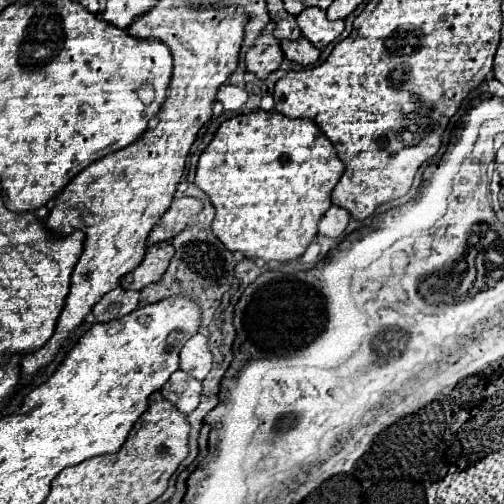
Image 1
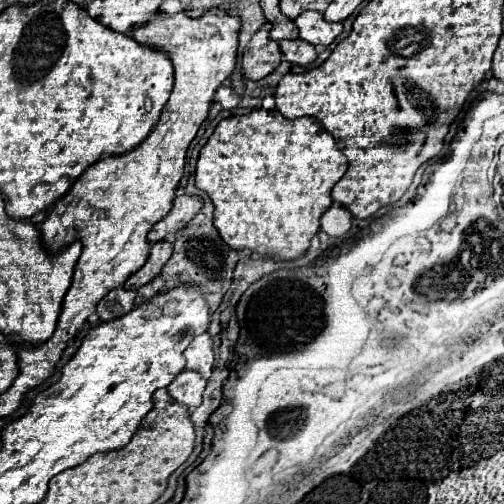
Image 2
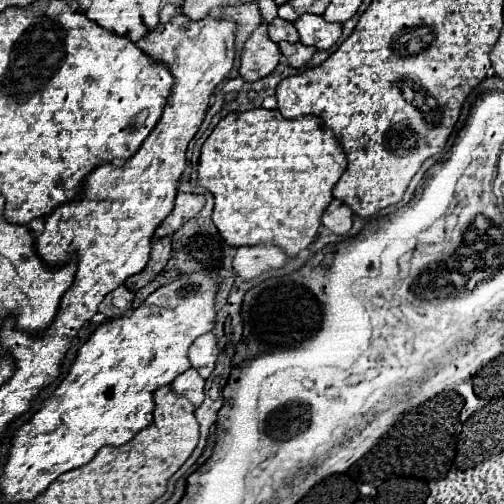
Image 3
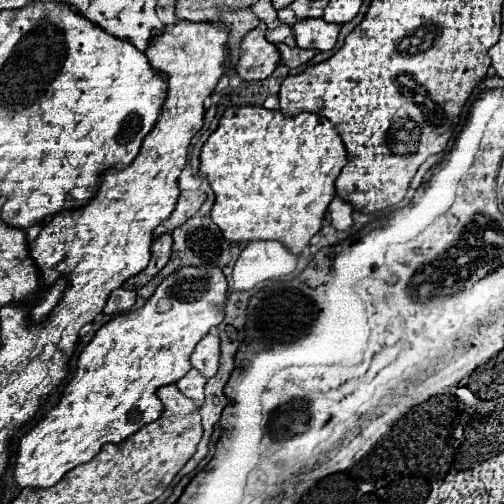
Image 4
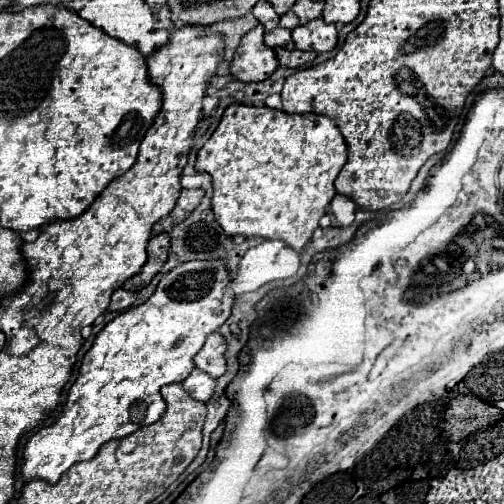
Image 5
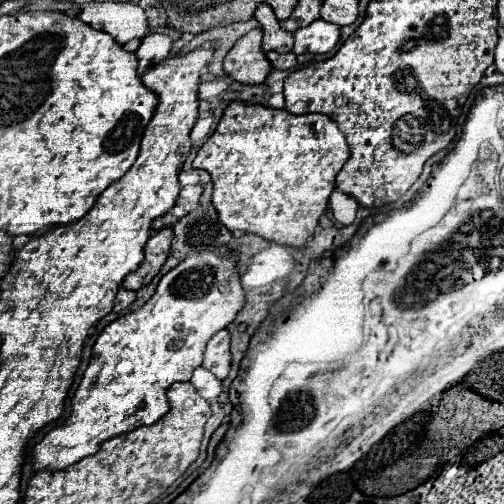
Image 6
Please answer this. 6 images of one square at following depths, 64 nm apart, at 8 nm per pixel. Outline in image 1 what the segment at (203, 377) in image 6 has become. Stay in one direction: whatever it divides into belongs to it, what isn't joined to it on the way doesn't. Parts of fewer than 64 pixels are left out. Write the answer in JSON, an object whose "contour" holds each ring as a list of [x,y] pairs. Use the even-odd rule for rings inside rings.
{"contour":[[[176,370],[168,384],[162,388],[164,398],[168,398],[180,412],[190,414],[198,404],[200,404],[200,394],[202,394],[202,382],[190,376],[188,372]]]}

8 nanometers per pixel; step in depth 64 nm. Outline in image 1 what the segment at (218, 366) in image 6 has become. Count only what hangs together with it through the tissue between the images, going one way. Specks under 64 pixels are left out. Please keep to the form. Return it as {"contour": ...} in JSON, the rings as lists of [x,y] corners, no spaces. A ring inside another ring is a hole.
{"contour":[[[196,334],[184,344],[180,352],[180,368],[198,380],[204,380],[212,366],[212,354],[208,350],[208,338],[204,334]]]}

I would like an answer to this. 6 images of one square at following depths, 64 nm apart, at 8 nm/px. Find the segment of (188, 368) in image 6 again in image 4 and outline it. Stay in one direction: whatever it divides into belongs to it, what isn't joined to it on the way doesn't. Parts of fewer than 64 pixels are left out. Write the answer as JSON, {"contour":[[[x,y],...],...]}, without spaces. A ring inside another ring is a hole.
{"contour":[[[186,266],[166,276],[156,292],[138,310],[118,314],[106,322],[92,342],[78,358],[76,376],[68,382],[66,394],[60,402],[26,434],[20,438],[20,450],[16,458],[14,480],[20,488],[48,488],[54,486],[68,470],[78,464],[90,462],[104,444],[120,444],[138,428],[160,418],[164,406],[156,396],[156,390],[164,384],[178,382],[190,368],[190,354],[196,344],[224,320],[224,302],[228,294],[228,282],[220,268],[214,266]]]}

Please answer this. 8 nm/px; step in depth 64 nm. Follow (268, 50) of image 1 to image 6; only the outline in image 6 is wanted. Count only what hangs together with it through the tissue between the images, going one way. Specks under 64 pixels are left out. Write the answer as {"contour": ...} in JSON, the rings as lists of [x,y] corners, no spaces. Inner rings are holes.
{"contour":[[[250,30],[246,36],[238,40],[236,46],[226,54],[222,68],[228,76],[242,84],[262,84],[270,74],[272,66],[266,60],[266,54],[260,48],[262,30]]]}

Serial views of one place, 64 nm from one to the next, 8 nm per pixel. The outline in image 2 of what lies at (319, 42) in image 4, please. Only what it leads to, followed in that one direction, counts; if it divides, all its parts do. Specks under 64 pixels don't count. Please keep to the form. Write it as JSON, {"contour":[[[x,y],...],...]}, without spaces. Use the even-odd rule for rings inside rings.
{"contour":[[[312,10],[302,12],[294,22],[300,30],[300,38],[306,40],[308,44],[314,44],[314,46],[330,46],[342,32],[340,22],[336,22],[336,24],[326,22],[322,14],[312,12]]]}

